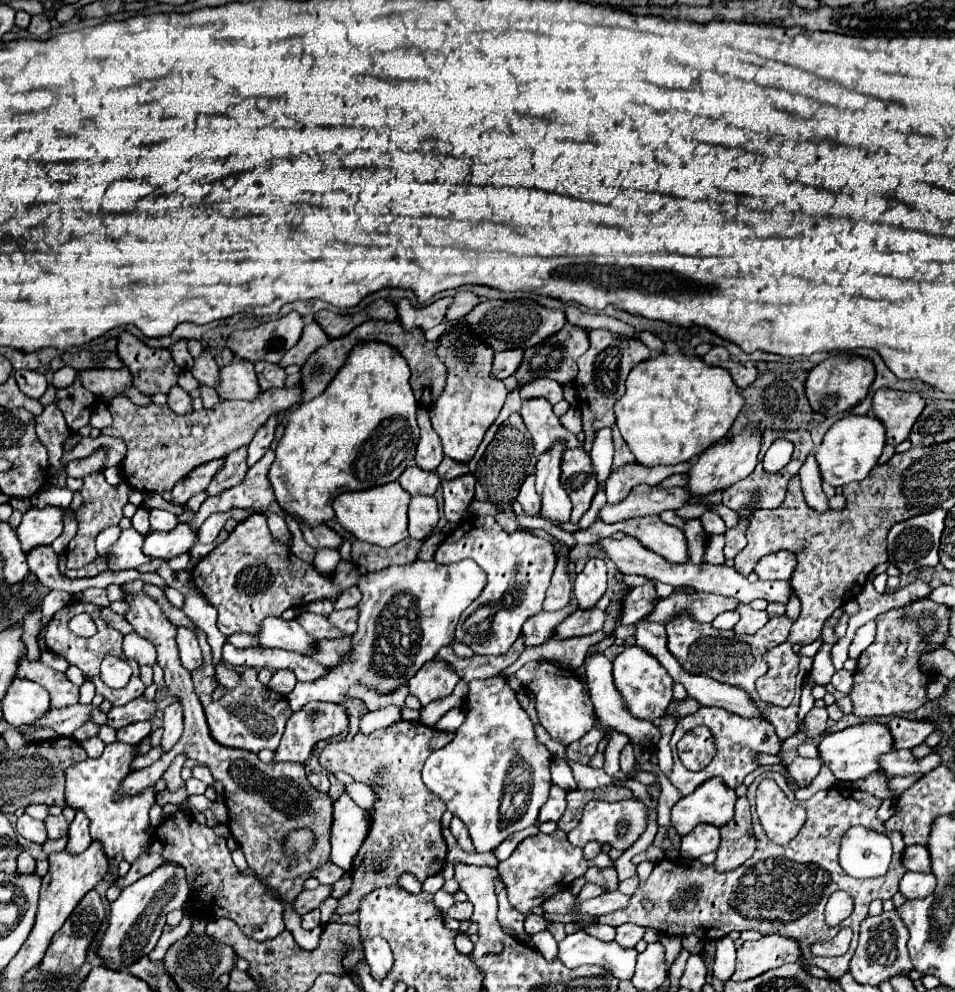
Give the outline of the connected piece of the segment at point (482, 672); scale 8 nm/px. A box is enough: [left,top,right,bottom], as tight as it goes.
[435,637,525,683]

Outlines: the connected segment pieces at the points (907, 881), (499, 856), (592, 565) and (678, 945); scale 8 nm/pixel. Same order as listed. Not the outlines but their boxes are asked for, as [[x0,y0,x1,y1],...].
[[901,873,935,899],[493,825,539,861],[573,559,607,609],[660,935,682,971]]

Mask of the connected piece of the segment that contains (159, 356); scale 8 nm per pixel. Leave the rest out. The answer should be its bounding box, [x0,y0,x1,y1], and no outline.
[117,331,181,395]

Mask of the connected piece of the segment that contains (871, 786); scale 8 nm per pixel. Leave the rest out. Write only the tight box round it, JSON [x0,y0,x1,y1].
[853,773,895,799]

